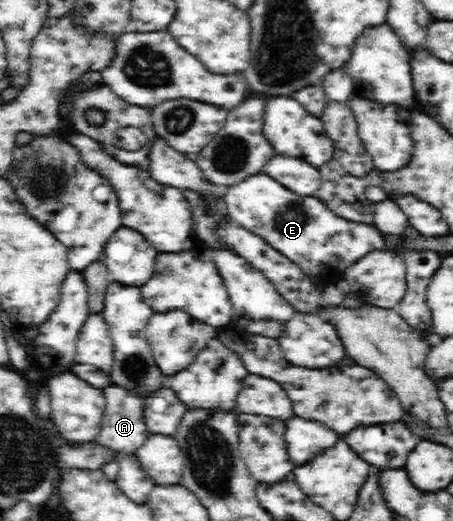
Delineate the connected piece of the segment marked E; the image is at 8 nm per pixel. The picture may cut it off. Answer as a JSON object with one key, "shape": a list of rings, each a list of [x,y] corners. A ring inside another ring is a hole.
{"shape":[[[255,174],[237,186],[229,186],[225,202],[225,216],[234,224],[263,237],[325,287],[343,279],[344,272],[368,252],[385,249],[385,240],[373,225],[345,220],[317,197],[301,196],[267,174]]]}

